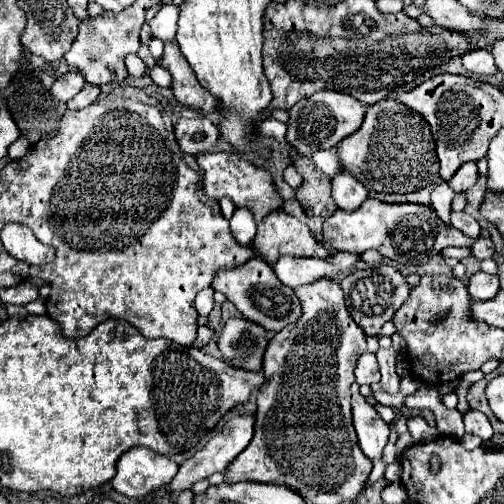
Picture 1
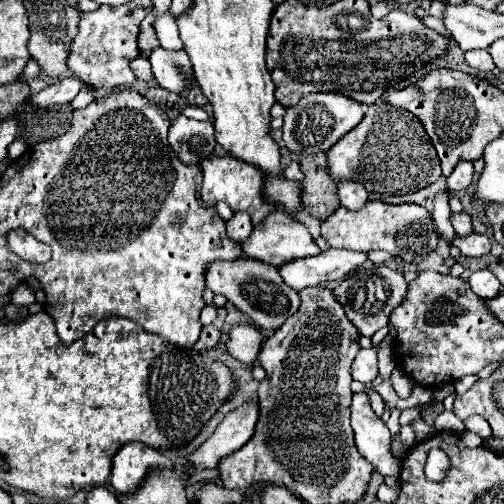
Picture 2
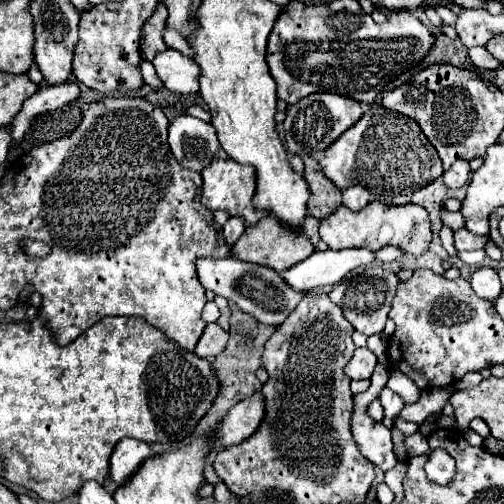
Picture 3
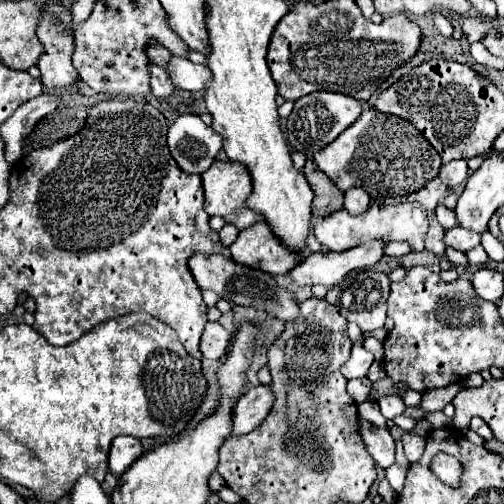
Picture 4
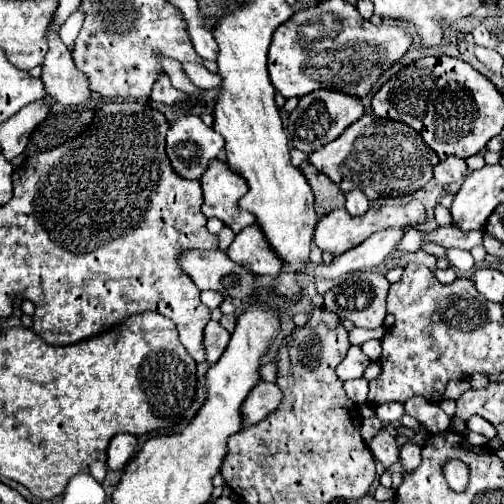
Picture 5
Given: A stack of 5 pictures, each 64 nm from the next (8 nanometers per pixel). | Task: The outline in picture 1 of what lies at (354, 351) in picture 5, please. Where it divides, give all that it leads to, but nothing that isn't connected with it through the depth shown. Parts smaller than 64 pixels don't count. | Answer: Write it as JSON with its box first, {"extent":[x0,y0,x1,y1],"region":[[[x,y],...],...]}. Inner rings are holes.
{"extent":[356,352,380,384],"region":[[[366,352],[360,356],[356,364],[356,382],[358,384],[378,384],[380,382],[380,370],[378,370],[378,362],[374,354]]]}

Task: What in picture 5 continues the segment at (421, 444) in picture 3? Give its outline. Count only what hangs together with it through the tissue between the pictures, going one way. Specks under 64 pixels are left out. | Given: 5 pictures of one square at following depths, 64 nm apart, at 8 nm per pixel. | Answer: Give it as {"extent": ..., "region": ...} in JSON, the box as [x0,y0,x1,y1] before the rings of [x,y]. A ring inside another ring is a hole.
{"extent":[400,442,422,472],"region":[[[406,442],[400,450],[400,458],[404,462],[404,468],[406,472],[410,472],[412,468],[416,468],[422,460],[422,446],[420,444],[414,444],[414,442]]]}

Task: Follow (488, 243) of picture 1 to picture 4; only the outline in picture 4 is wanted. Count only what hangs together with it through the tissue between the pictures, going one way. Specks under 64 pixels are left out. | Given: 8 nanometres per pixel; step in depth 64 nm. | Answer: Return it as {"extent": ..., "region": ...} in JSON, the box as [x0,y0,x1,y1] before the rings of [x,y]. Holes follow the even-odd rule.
{"extent":[444,226,480,252],"region":[[[456,226],[456,228],[444,232],[444,244],[452,246],[452,248],[456,248],[460,252],[468,252],[468,250],[472,250],[472,248],[476,248],[480,244],[480,234],[470,232],[470,230],[462,228],[462,226]]]}

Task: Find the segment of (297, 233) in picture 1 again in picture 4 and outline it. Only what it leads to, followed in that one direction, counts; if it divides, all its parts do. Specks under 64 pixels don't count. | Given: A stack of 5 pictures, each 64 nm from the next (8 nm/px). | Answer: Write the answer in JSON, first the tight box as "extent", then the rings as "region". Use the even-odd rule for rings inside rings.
{"extent":[230,220,306,276],"region":[[[260,220],[240,232],[230,246],[230,256],[238,264],[252,266],[274,276],[290,272],[306,254],[284,246],[266,220]]]}

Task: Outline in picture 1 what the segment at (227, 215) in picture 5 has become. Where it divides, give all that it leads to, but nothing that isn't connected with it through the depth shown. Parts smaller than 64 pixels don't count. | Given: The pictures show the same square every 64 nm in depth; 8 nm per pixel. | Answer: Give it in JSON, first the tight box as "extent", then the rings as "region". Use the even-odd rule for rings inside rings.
{"extent":[196,152,282,222],"region":[[[212,152],[196,158],[198,166],[204,170],[204,186],[206,194],[212,198],[232,198],[236,208],[248,208],[254,212],[256,222],[260,222],[268,212],[278,210],[282,206],[282,196],[272,182],[272,176],[248,160],[244,160],[238,152]]]}

